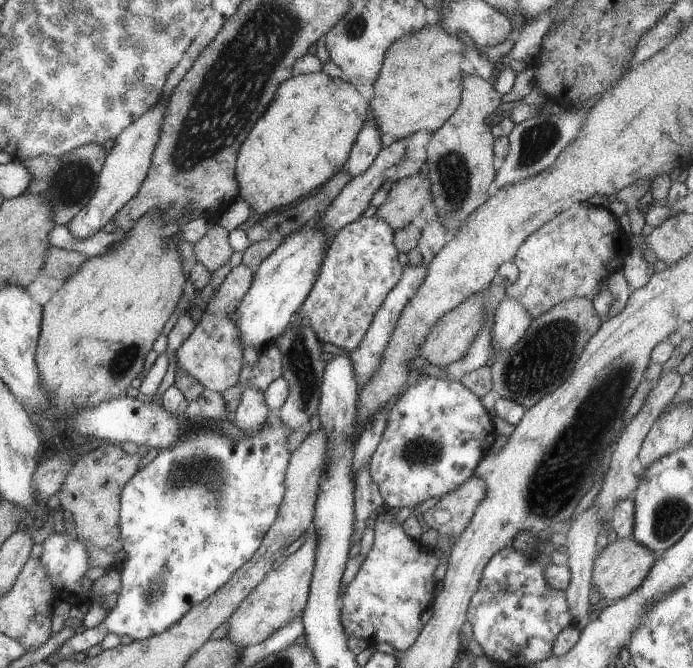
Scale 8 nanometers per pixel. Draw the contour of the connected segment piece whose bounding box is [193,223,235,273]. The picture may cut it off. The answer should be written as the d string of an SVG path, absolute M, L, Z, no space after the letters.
M218 223L212 225L194 246L197 262L204 264L211 273L228 263L235 251L229 243L229 232Z

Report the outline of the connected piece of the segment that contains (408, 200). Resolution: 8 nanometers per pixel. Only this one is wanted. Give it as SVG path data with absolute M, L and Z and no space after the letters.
M420 173L401 178L393 185L387 199L373 211L376 217L385 220L393 230L401 229L433 200L429 177Z

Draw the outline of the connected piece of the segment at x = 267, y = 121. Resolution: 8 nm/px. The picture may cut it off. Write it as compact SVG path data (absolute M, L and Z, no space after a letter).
M320 71L285 80L278 87L266 114L256 122L238 151L235 169L239 196L254 212L266 214L280 206L292 204L292 201L318 189L334 174L344 170L345 162L369 112L370 106L345 78L331 77Z

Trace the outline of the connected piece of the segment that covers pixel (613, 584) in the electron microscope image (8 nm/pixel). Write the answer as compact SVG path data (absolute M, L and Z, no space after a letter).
M633 537L617 538L615 542L609 542L606 548L595 556L592 586L598 590L601 598L609 603L627 597L644 582L646 575L657 561L657 556L649 548L638 544Z

